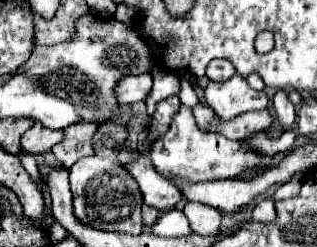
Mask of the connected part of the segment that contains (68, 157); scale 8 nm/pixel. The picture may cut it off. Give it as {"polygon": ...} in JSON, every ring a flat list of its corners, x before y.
{"polygon":[[94,123,90,125,72,125,70,129,64,129,64,141,52,147,52,153,58,157,58,161,70,169,78,159,86,155,94,155,92,149,92,135,98,127]]}

